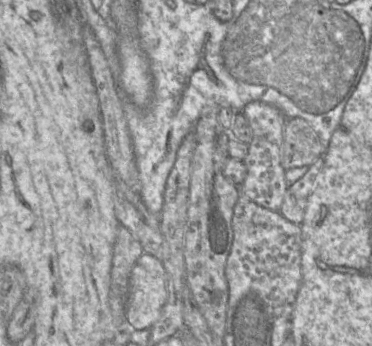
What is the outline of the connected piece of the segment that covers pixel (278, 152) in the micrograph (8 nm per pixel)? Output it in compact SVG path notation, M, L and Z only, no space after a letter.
M261 101L248 103L242 113L250 124L252 140L248 145L248 154L243 160L247 175L242 185L239 186L240 192L262 207L272 211L280 211L288 188L285 170L282 166L284 127L287 118L276 107Z

